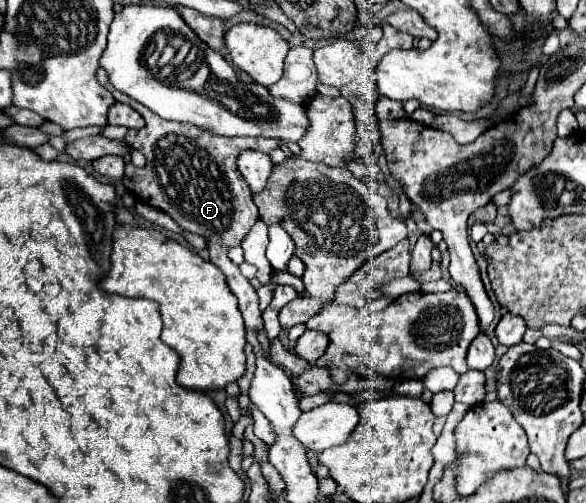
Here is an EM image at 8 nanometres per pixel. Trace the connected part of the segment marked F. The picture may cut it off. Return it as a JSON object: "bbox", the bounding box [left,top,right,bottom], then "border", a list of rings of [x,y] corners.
{"bbox":[126,101,282,361],"border":[[[132,101],[130,107],[144,117],[146,127],[140,131],[128,131],[126,143],[132,149],[144,153],[146,167],[142,167],[142,171],[126,171],[126,189],[138,201],[168,213],[182,229],[208,239],[210,261],[214,261],[214,265],[218,265],[226,275],[230,291],[238,297],[238,307],[242,311],[246,329],[256,331],[262,353],[272,361],[270,339],[266,337],[266,329],[262,325],[262,311],[258,309],[256,289],[246,277],[242,277],[238,265],[226,257],[226,247],[240,245],[250,227],[258,221],[258,209],[252,201],[250,189],[236,169],[238,153],[242,149],[270,153],[282,143],[270,137],[218,137],[194,125],[166,121],[136,101]]]}

